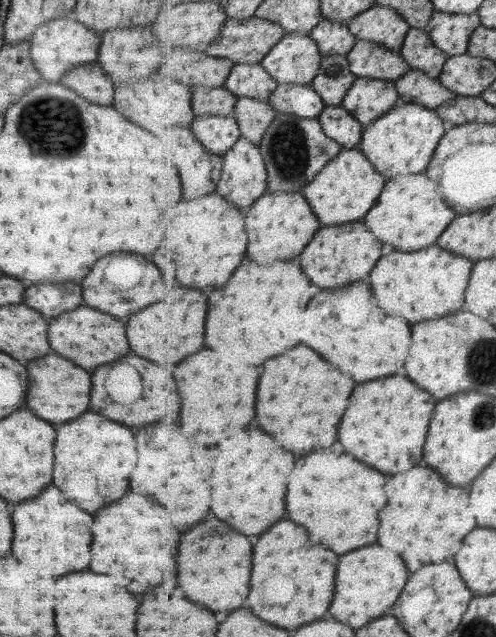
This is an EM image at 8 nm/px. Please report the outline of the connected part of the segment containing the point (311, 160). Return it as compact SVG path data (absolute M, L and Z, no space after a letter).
M286 113L276 116L258 146L265 156L269 171L268 191L286 193L301 193L343 150L337 140L330 139L330 136L325 134L318 118L306 119Z

